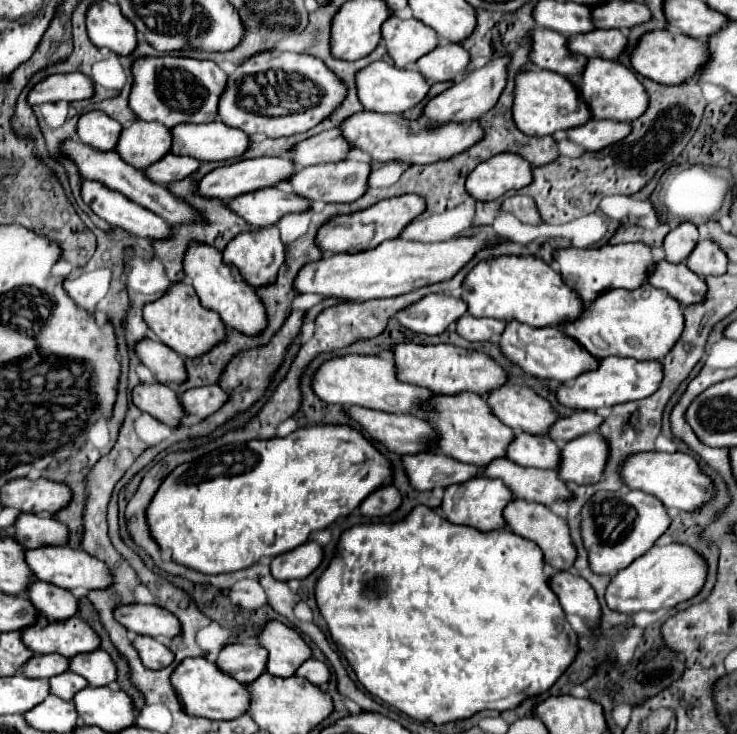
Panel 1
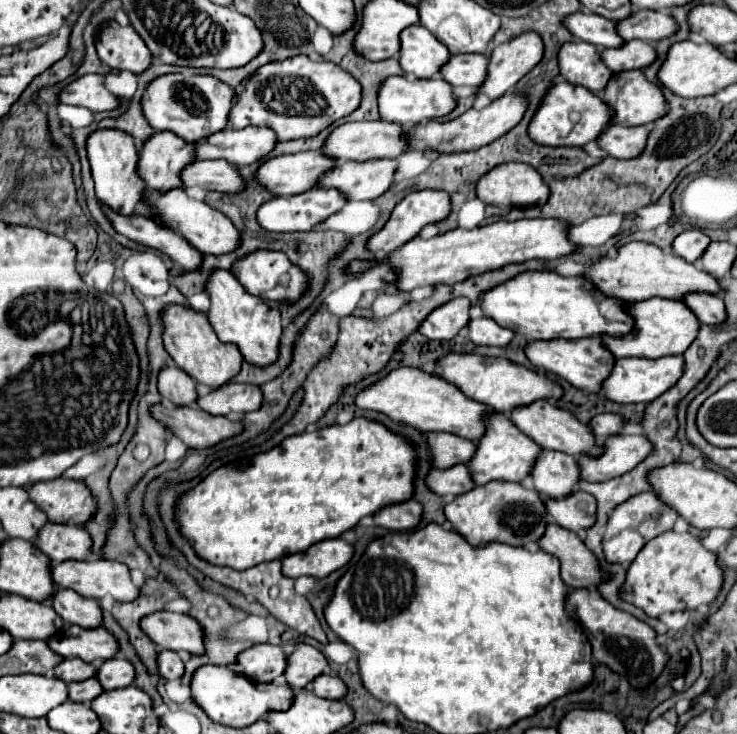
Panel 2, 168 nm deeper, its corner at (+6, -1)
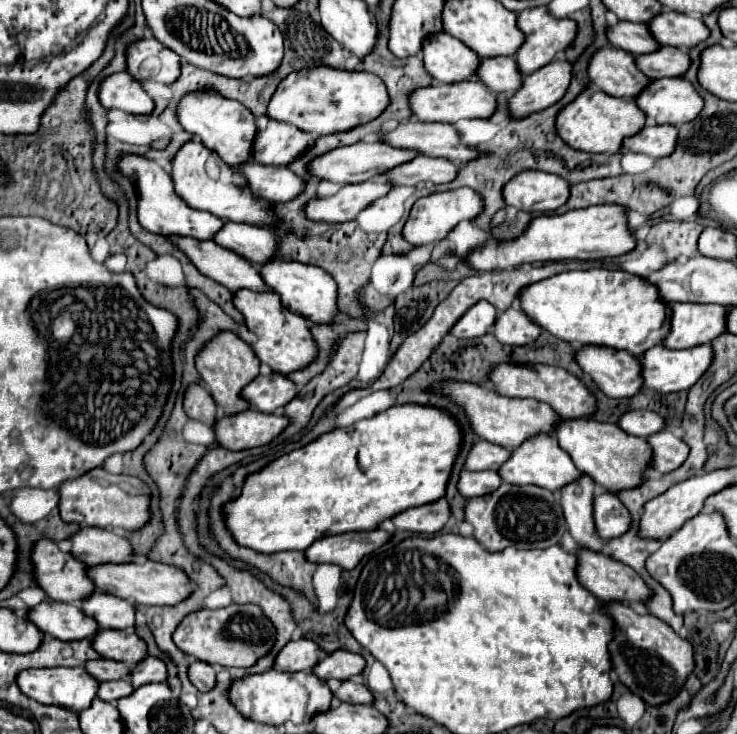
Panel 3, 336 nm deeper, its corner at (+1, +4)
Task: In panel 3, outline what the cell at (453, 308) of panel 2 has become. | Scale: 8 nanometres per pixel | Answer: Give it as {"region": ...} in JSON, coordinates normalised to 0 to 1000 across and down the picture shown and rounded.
{"region":[[[649,411],[619,439],[619,444],[611,450],[619,460],[651,460],[662,455],[662,447],[673,439],[673,420],[662,411]]]}

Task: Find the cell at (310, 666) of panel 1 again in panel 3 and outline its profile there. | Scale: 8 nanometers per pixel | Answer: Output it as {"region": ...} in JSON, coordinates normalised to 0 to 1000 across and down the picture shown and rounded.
{"region":[[[472,926],[472,929],[464,929],[464,935],[453,943],[453,948],[464,956],[475,956],[475,959],[505,959],[507,956],[507,948],[505,943],[483,929],[483,926]]]}

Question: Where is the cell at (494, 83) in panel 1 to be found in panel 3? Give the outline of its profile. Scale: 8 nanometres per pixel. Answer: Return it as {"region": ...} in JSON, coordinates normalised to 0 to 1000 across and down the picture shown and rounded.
{"region":[[[730,8],[730,11],[716,11],[716,14],[708,14],[703,19],[703,35],[706,41],[714,46],[714,57],[711,63],[700,71],[700,82],[703,82],[703,90],[706,90],[706,98],[711,104],[727,98],[730,93],[741,90],[744,84],[752,82],[752,76],[763,68],[768,68],[782,46],[784,46],[784,33],[773,25],[752,25],[741,8]]]}

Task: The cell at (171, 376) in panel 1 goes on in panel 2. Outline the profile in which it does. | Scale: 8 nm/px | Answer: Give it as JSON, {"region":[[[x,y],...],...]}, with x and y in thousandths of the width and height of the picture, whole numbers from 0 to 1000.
{"region":[[[224,497],[213,511],[213,530],[221,549],[232,552],[262,552],[267,544],[265,516],[248,508],[237,497]]]}

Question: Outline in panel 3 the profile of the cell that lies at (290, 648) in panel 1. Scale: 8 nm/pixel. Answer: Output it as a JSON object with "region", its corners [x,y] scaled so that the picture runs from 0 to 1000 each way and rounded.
{"region":[[[456,886],[445,896],[434,899],[434,905],[426,910],[426,918],[431,918],[437,926],[456,924],[456,926],[467,929],[480,921],[488,921],[494,916],[494,910],[497,910],[497,899],[488,891]]]}

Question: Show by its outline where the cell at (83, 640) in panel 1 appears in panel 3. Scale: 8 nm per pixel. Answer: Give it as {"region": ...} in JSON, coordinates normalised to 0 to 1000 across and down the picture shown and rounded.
{"region":[[[136,858],[128,869],[128,886],[138,896],[168,902],[171,907],[185,907],[201,891],[198,875],[179,858]]]}

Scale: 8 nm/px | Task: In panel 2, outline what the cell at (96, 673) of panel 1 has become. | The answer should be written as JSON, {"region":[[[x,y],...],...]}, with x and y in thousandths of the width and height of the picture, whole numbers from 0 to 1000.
{"region":[[[151,895],[151,898],[137,901],[129,922],[137,931],[137,936],[148,941],[148,939],[178,933],[183,914],[180,914],[180,906],[170,895]]]}

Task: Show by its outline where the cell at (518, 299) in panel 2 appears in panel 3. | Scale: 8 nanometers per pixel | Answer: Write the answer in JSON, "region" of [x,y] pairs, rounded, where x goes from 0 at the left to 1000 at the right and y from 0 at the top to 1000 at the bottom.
{"region":[[[803,365],[803,368],[776,368],[738,384],[727,384],[727,390],[716,390],[711,401],[706,401],[708,422],[738,450],[752,455],[768,466],[784,466],[790,471],[822,471],[833,477],[852,477],[858,485],[871,485],[874,477],[893,471],[906,458],[912,417],[896,401],[885,384],[877,384],[871,376],[852,373],[847,368],[822,368],[822,365]]]}

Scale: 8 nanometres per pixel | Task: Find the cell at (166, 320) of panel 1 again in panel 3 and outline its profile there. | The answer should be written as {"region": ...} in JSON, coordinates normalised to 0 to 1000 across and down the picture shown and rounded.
{"region":[[[301,452],[288,466],[282,466],[280,474],[271,480],[271,485],[266,488],[266,501],[269,501],[280,529],[285,531],[288,542],[293,545],[293,550],[299,550],[304,556],[307,567],[315,567],[315,564],[323,564],[323,561],[331,561],[339,556],[339,550],[331,548],[331,542],[328,542],[328,531],[334,523],[339,523],[353,510],[350,507],[353,490],[347,488],[345,477],[331,463],[326,463],[320,455]]]}

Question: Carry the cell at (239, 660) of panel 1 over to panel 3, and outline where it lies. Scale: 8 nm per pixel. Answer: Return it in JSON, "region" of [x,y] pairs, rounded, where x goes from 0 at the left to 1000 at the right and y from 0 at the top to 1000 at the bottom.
{"region":[[[396,872],[374,894],[374,910],[385,916],[421,916],[434,902],[437,883],[423,872]]]}

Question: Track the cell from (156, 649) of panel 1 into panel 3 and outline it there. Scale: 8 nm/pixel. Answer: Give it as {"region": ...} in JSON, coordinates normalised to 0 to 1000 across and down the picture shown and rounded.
{"region":[[[271,899],[258,902],[255,921],[258,921],[258,929],[271,943],[285,943],[293,935],[293,913],[285,905],[280,905],[280,902],[271,902]]]}

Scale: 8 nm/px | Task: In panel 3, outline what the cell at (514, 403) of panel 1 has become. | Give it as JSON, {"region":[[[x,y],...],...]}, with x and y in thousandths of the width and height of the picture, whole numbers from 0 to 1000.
{"region":[[[763,572],[760,580],[754,580],[754,597],[760,608],[773,619],[782,638],[828,673],[868,665],[877,654],[877,643],[882,640],[887,621],[879,599],[855,594],[836,578],[817,578],[809,572]]]}

